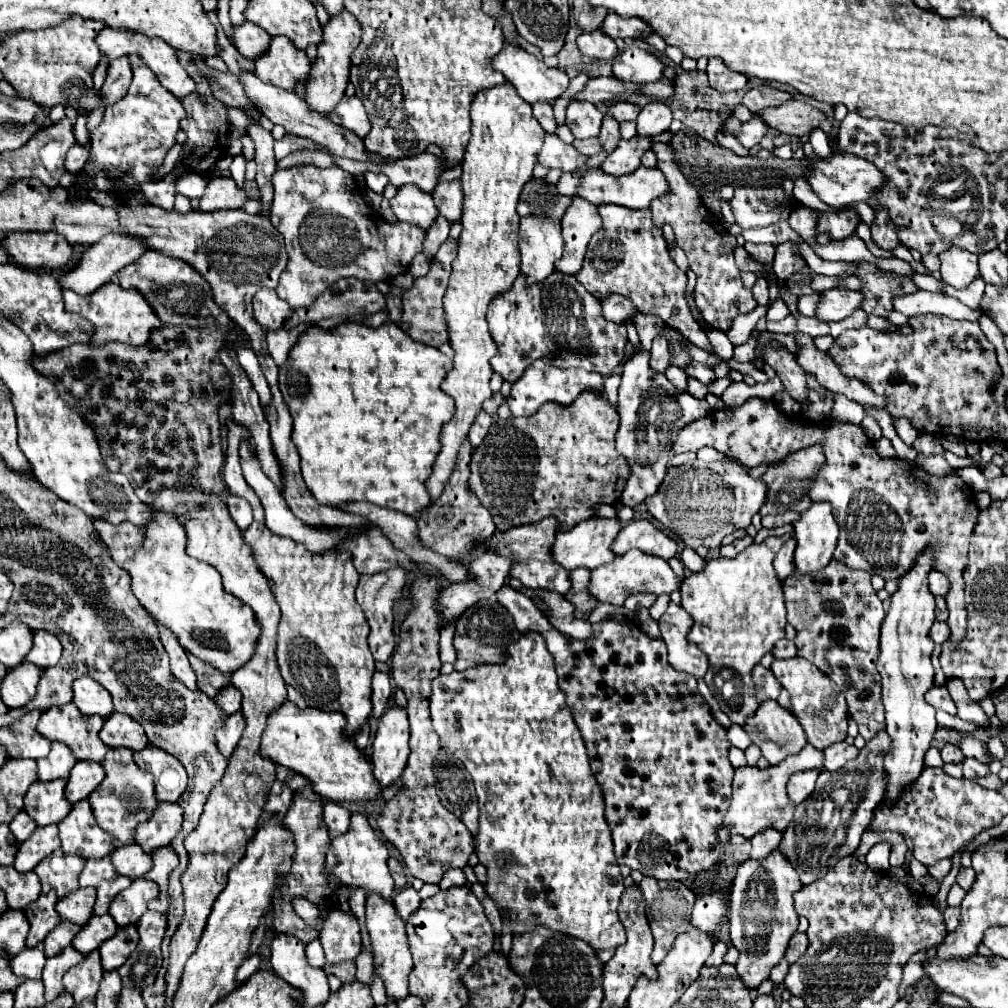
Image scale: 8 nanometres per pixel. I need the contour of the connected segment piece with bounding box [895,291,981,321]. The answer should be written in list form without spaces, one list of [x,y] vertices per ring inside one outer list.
[[[917,291],[913,295],[897,297],[895,309],[907,317],[925,315],[925,313],[939,313],[939,315],[947,315],[953,319],[969,319],[969,321],[977,321],[981,317],[981,311],[967,309],[961,301],[953,297],[927,293],[927,291]]]

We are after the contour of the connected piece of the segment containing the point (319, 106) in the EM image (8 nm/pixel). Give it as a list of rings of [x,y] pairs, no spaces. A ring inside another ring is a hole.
[[[343,11],[343,15],[339,15],[339,19],[331,19],[323,27],[323,41],[319,45],[319,55],[313,63],[311,79],[307,81],[305,101],[311,111],[315,111],[323,117],[329,117],[329,113],[343,99],[345,87],[349,83],[349,65],[351,65],[349,59],[351,59],[353,49],[359,45],[359,39],[361,39],[361,27],[359,27],[359,23],[355,23],[355,17],[349,11]]]

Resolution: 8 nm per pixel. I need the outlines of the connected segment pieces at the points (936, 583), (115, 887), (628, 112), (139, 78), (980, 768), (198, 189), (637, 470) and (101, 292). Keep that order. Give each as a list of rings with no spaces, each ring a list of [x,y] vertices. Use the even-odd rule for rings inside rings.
[[[931,571],[931,573],[927,575],[927,579],[929,579],[929,591],[931,591],[935,597],[937,597],[937,595],[941,595],[941,597],[947,595],[949,583],[947,583],[947,577],[945,577],[945,575],[939,575],[939,571]]]
[[[119,875],[119,877],[113,879],[113,881],[103,881],[103,883],[99,883],[99,887],[97,887],[97,901],[95,901],[93,913],[95,913],[95,915],[107,913],[111,899],[113,899],[119,891],[123,891],[125,887],[129,887],[129,883],[131,883],[131,879],[127,879],[125,875]]]
[[[617,101],[615,105],[609,105],[605,115],[613,117],[615,121],[623,123],[623,121],[635,121],[637,119],[637,111],[639,107],[633,105],[633,103],[627,103],[627,101]]]
[[[129,55],[129,61],[133,81],[127,95],[115,103],[115,107],[107,107],[103,121],[91,131],[93,149],[89,163],[79,175],[75,175],[75,187],[71,189],[77,195],[85,197],[85,183],[93,183],[103,191],[113,191],[113,183],[117,179],[121,179],[121,185],[141,185],[153,181],[151,173],[163,163],[167,151],[175,143],[179,121],[183,119],[183,105],[159,83],[157,75],[143,63],[141,55]],[[107,169],[123,169],[125,173],[111,177]]]
[[[963,759],[963,779],[969,779],[969,781],[975,781],[979,777],[985,777],[989,775],[989,767],[979,763],[977,759]]]
[[[181,175],[181,179],[177,179],[177,193],[185,195],[189,199],[195,199],[199,195],[203,195],[203,187],[207,185],[207,177],[205,175]]]
[[[639,351],[623,365],[621,385],[619,385],[619,431],[617,431],[617,453],[625,457],[631,467],[631,475],[625,483],[621,503],[629,507],[641,505],[647,497],[655,495],[663,483],[667,463],[673,459],[673,443],[679,429],[687,423],[707,415],[711,411],[705,399],[695,399],[689,393],[677,391],[665,375],[655,375],[649,367],[649,353]]]
[[[105,283],[103,287],[99,287],[95,293],[87,297],[75,295],[73,291],[63,291],[63,297],[65,297],[65,309],[87,317],[97,327],[99,341],[91,341],[91,343],[121,341],[121,343],[129,343],[135,347],[147,345],[151,331],[161,327],[159,317],[153,313],[151,305],[143,299],[143,295],[137,289],[123,289],[117,283]]]

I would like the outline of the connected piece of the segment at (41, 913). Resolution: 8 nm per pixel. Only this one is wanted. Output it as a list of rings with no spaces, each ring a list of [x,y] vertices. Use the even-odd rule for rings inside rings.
[[[49,891],[45,895],[39,895],[37,901],[29,903],[25,907],[25,915],[31,923],[29,937],[27,937],[29,947],[35,943],[41,943],[45,939],[45,935],[61,921],[59,913],[55,911],[55,903],[57,903],[57,895],[55,895],[55,891]]]

